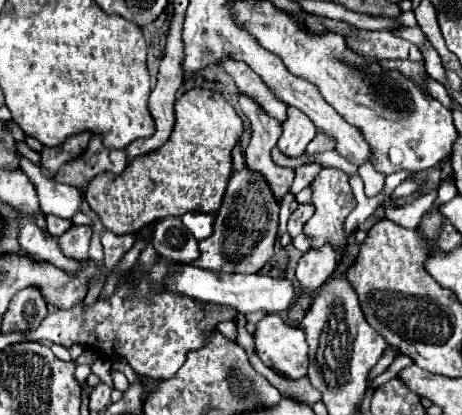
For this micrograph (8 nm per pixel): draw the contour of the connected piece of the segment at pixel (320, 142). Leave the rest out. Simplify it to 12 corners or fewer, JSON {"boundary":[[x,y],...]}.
{"boundary":[[315,136],[307,154],[333,150],[335,144],[327,136]]}

